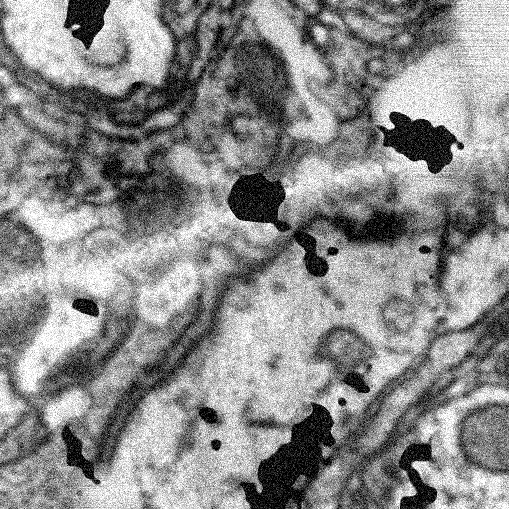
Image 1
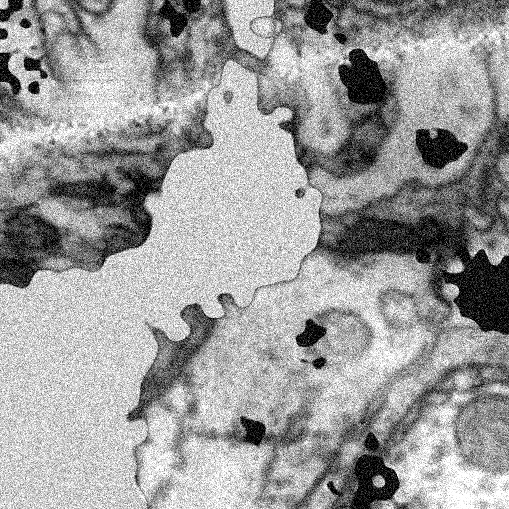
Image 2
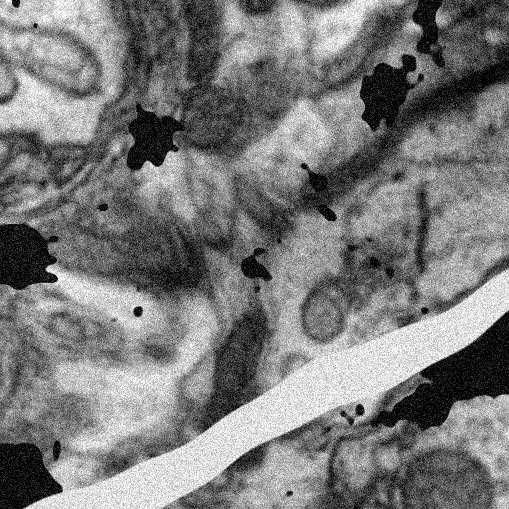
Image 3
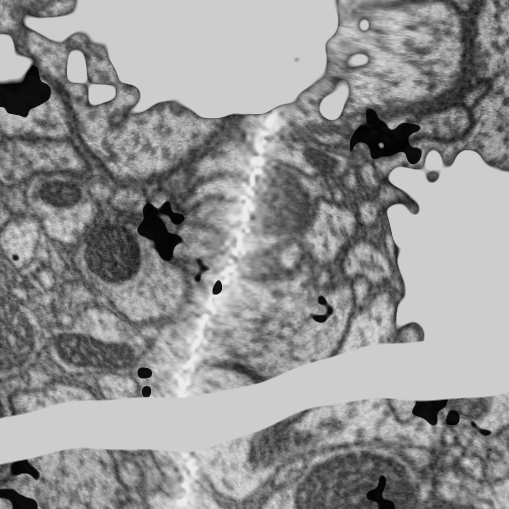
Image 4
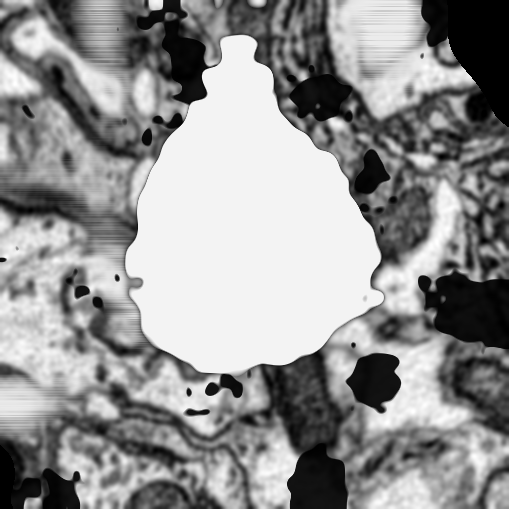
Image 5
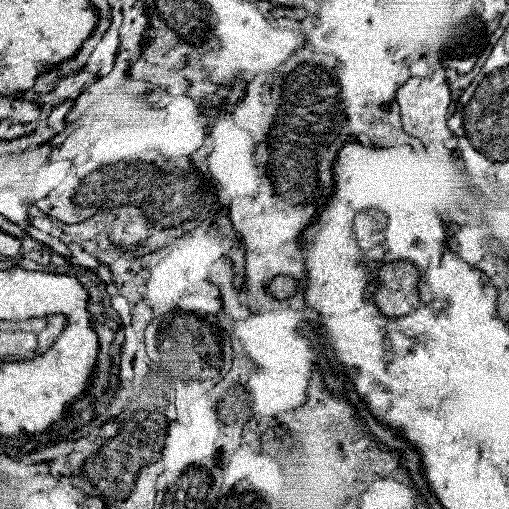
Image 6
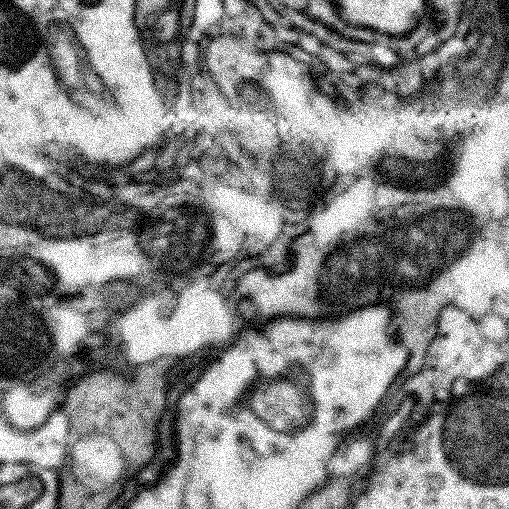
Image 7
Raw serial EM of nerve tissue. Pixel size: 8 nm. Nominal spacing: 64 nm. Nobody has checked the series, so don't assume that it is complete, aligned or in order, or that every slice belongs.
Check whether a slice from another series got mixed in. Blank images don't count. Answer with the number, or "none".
4

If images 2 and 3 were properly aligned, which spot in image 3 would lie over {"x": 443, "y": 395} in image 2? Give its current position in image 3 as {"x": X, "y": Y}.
{"x": 405, "y": 443}

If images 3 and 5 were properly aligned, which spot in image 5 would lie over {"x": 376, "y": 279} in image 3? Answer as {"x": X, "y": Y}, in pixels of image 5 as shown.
{"x": 131, "y": 343}

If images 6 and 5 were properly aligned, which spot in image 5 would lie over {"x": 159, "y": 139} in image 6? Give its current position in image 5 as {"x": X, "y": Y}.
{"x": 399, "y": 277}

